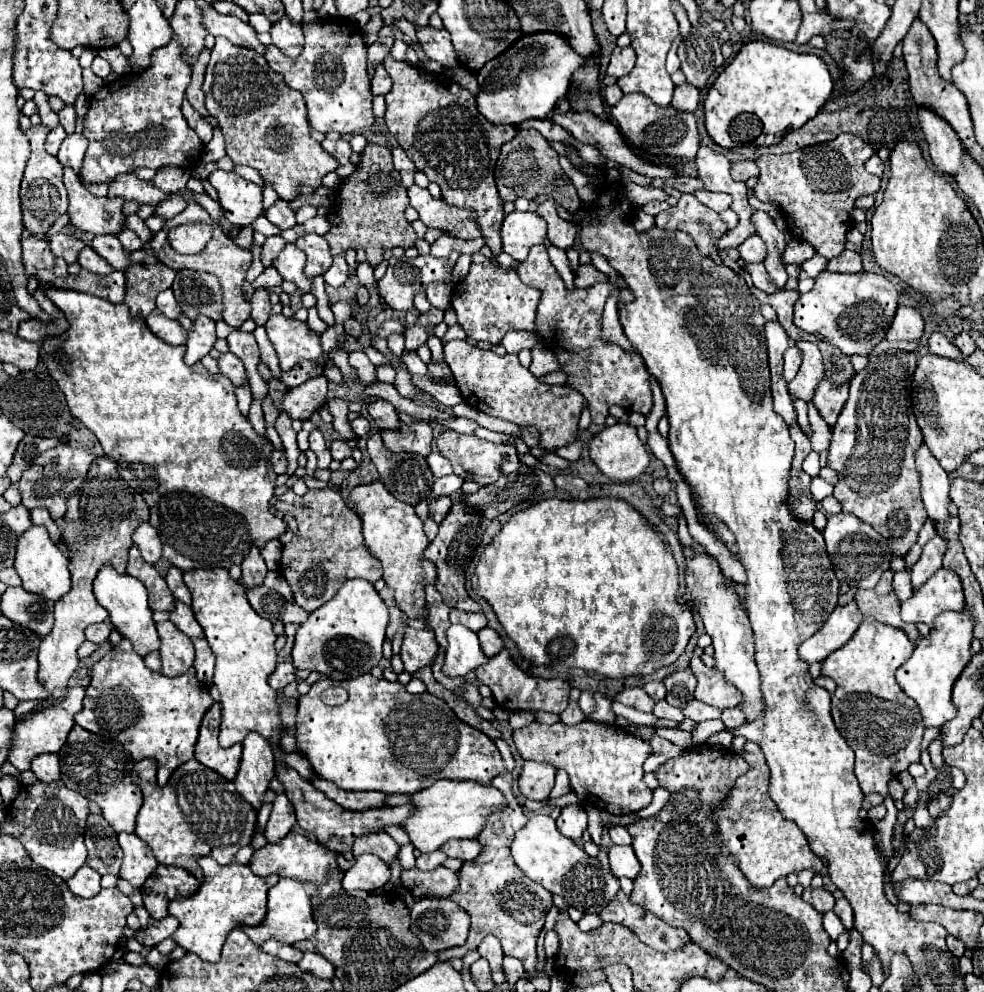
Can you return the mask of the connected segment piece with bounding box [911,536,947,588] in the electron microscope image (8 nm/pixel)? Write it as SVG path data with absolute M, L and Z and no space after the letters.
M941 536L931 538L921 552L921 558L917 560L917 564L911 568L911 582L913 588L919 588L927 578L931 578L939 568L941 568L941 560L945 554L947 542Z

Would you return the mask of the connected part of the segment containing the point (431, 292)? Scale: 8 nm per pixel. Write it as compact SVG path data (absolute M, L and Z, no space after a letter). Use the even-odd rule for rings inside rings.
M431 284L427 290L427 300L431 306L439 308L439 310L447 310L449 308L449 300L451 300L451 288L445 288L445 284Z

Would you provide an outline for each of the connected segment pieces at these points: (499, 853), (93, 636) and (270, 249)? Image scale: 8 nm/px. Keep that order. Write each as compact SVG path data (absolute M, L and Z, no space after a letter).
M509 772L499 774L491 781L491 786L499 788L505 794L505 798L509 800L509 804L505 806L505 810L493 812L493 816L489 816L489 822L477 836L479 842L483 844L483 852L477 860L463 862L461 870L457 872L459 886L449 896L449 900L457 902L471 916L469 940L461 948L449 948L445 952L439 952L439 962L447 962L451 958L463 958L467 952L475 950L487 934L493 934L501 940L505 956L519 958L523 962L525 970L533 976L535 964L537 964L535 944L537 944L537 936L545 924L545 916L553 906L553 894L549 894L543 886L529 880L515 866L515 862L511 858L513 836L517 830L521 830L527 824L527 816L525 816L523 808L519 806L517 798L513 796L513 776Z
M99 622L99 624L89 626L85 634L87 634L87 640L89 640L89 642L103 644L103 642L107 642L111 630L113 630L113 624L111 624L111 622Z
M269 236L263 244L263 252L261 252L261 262L265 268L269 268L273 264L273 260L277 258L277 254L281 252L281 248L285 246L285 240L281 236Z

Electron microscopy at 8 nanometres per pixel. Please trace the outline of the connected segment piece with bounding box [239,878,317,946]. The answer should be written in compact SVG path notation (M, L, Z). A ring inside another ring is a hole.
M281 878L271 890L269 890L269 904L267 904L267 916L265 922L261 922L259 926L239 926L255 944L263 944L269 938L275 938L283 944L295 944L299 940L307 940L315 934L317 926L311 914L311 892L315 890L315 884L305 884L299 880L291 880L291 878Z

